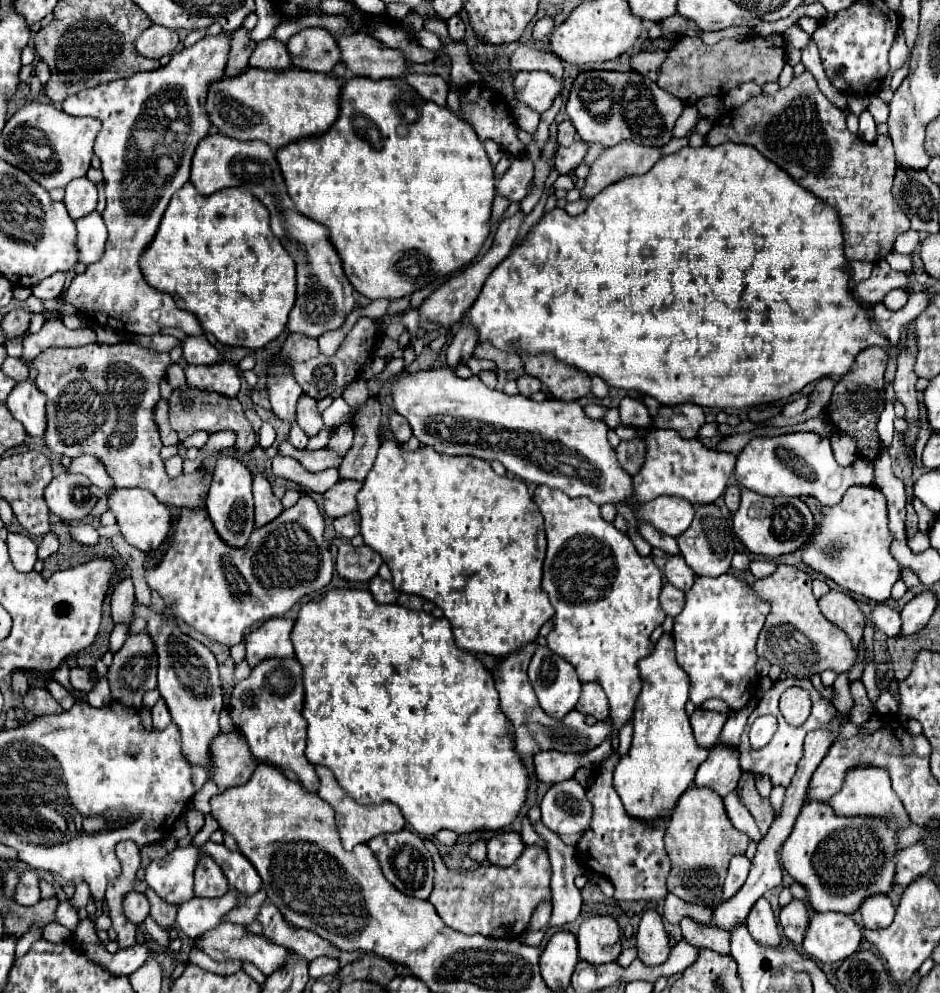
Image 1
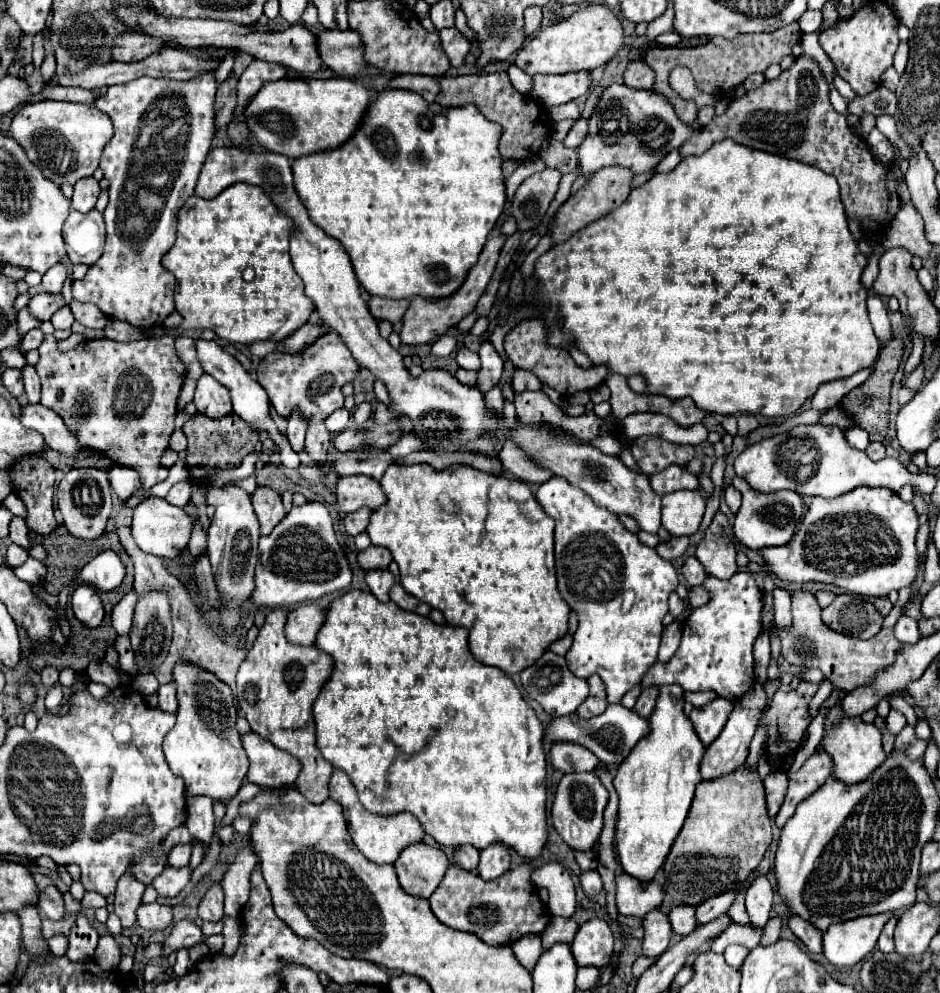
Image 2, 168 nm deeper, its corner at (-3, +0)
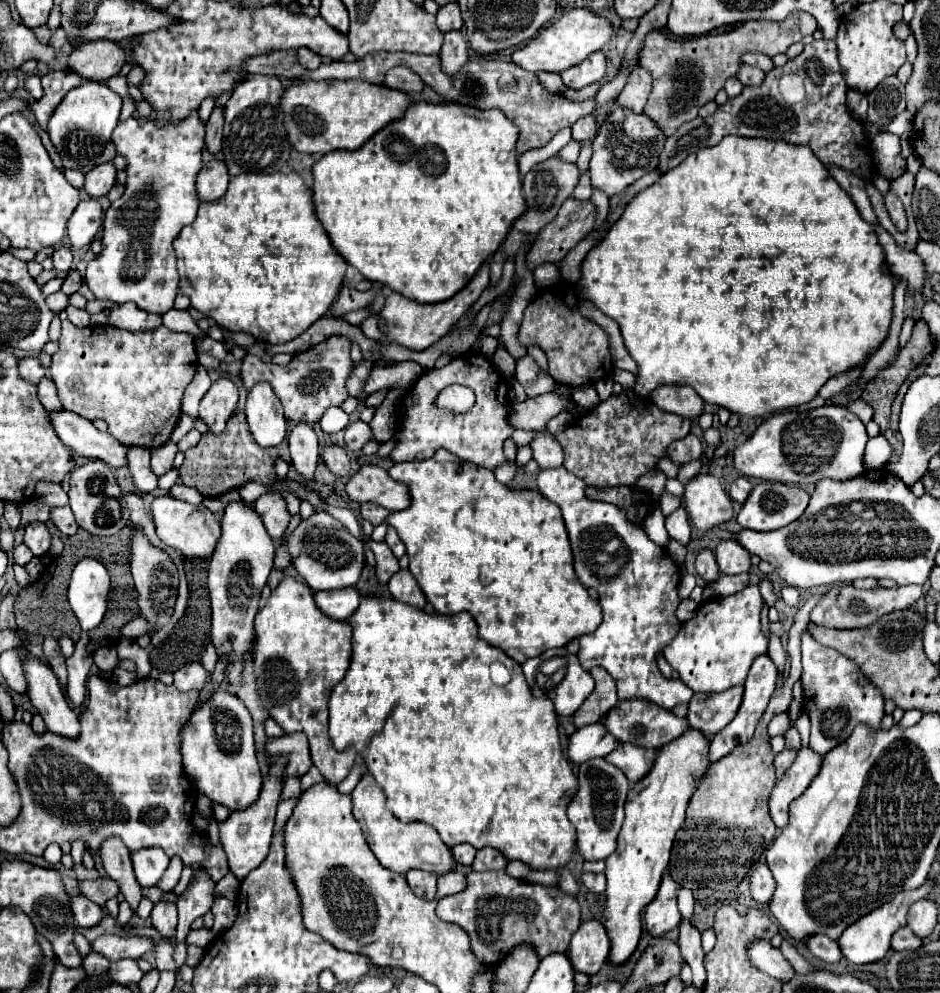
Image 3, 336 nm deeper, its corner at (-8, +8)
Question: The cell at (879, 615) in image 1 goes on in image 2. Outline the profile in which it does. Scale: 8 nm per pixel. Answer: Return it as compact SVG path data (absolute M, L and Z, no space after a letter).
M901 616L899 622L895 624L895 638L903 644L917 644L921 640L921 634L919 634L919 624L917 620L909 618L909 616Z

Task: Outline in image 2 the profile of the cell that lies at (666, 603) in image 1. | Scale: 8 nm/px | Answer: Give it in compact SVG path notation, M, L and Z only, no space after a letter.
M697 586L697 590L691 588L689 590L689 602L691 602L691 606L701 606L701 604L709 602L709 592L703 586Z

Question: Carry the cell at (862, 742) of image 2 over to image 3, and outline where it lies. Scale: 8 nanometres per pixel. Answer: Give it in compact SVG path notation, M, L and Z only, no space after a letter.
M804 630L800 636L802 650L802 686L804 686L804 708L810 714L812 730L810 730L810 748L818 754L828 754L836 746L844 744L852 730L860 724L870 726L874 732L880 728L884 716L884 698L878 694L870 682L862 676L862 672L848 662L846 656L830 650L826 646L818 646L810 634Z

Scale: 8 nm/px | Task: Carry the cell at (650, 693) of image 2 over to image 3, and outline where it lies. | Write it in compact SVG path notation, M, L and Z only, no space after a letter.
M566 468L540 470L538 488L550 502L560 506L574 554L574 572L586 588L598 592L604 614L602 624L580 638L580 666L584 670L592 670L594 666L606 668L616 680L618 698L640 698L666 710L672 710L680 702L688 704L694 692L684 682L666 680L654 662L656 654L680 630L674 614L680 604L678 566L662 546L646 536L642 526L626 518L622 508L588 498L586 484Z

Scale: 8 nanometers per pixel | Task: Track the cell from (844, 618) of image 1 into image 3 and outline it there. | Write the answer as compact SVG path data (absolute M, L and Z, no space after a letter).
M852 584L834 586L826 592L826 598L812 610L810 620L828 628L868 628L876 624L884 614L894 610L904 610L914 604L922 596L920 586L900 586L900 588L874 588L874 590L858 590Z

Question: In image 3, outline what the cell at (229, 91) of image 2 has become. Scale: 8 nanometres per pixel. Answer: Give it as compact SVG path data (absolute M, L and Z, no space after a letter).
M218 106L212 110L206 122L206 146L210 152L218 152L222 144L222 130L224 130L224 108Z

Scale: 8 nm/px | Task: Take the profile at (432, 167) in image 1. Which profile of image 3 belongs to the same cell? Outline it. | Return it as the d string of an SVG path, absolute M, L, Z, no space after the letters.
M416 102L406 108L404 116L386 124L382 130L378 130L366 144L362 144L356 150L332 150L324 154L314 166L314 186L312 186L312 198L314 198L314 210L328 232L334 248L344 256L348 264L352 264L362 276L366 276L370 282L380 282L394 292L400 292L406 298L414 298L422 304L434 304L448 300L458 290L462 290L480 264L494 254L500 244L504 242L514 218L526 210L526 200L522 198L522 182L518 172L518 152L516 152L516 140L518 140L518 128L500 112L500 110L478 110L472 106L464 106L460 102L442 102L442 104L428 104L428 102Z

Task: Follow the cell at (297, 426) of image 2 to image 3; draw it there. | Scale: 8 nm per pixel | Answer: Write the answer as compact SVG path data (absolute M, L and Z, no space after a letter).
M298 422L290 434L290 458L294 468L308 480L314 480L314 468L318 462L318 436L310 424Z

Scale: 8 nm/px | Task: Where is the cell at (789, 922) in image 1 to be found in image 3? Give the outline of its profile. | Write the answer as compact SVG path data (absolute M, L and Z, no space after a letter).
M812 934L806 938L806 946L810 948L810 952L824 960L824 962L838 962L842 958L842 952L836 944L836 940L830 940L828 936L822 936L822 934Z

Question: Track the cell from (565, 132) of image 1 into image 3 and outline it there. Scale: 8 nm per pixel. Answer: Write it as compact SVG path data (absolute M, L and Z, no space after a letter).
M590 114L590 116L584 116L580 118L574 126L572 126L572 138L578 140L578 142L588 142L594 138L598 130L598 124L596 124L596 118Z

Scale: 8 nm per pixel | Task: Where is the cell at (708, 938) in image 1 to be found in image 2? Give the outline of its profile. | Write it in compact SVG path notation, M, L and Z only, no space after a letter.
M739 944L727 946L727 948L725 948L725 952L723 952L723 956L725 956L727 964L729 964L729 966L733 966L733 968L737 968L737 970L743 966L743 962L745 962L747 954L749 954L749 948L739 946Z

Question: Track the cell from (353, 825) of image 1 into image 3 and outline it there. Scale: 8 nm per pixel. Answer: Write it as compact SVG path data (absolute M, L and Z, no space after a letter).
M366 772L362 774L360 782L352 790L352 804L354 804L354 818L362 826L366 844L370 850L376 854L376 858L382 862L382 866L406 874L406 870L418 868L418 870L428 870L434 874L446 874L452 870L452 854L450 848L438 838L438 832L430 828L426 822L400 822L390 814L386 808L386 798L382 794L382 788L374 778Z

